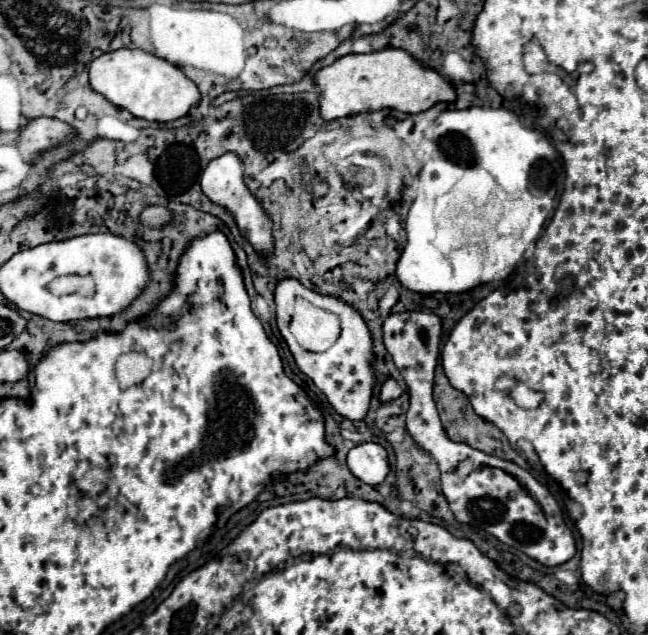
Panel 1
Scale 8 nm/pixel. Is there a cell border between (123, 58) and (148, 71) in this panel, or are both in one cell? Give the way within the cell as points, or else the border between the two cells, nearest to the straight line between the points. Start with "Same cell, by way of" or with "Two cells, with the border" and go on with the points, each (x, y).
Same cell, by way of (132, 71)

